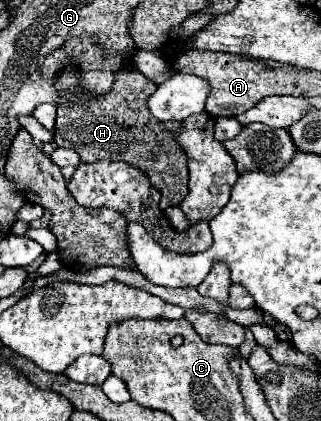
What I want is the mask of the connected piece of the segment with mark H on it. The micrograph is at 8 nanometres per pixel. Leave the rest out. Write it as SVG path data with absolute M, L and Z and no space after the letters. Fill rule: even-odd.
M125 64L119 72L117 72L117 80L111 88L109 94L101 96L101 98L91 98L89 104L85 106L59 106L57 108L57 122L55 122L55 144L61 148L71 148L75 150L83 162L99 162L99 160L109 160L109 162L127 162L135 168L139 168L141 172L147 174L151 186L155 186L161 194L161 202L159 208L165 210L169 206L179 206L181 200L187 196L189 192L189 170L187 170L187 152L185 148L175 140L175 134L181 132L181 126L177 122L159 122L155 118L149 116L147 110L147 98L157 90L157 84L147 80L133 64Z

